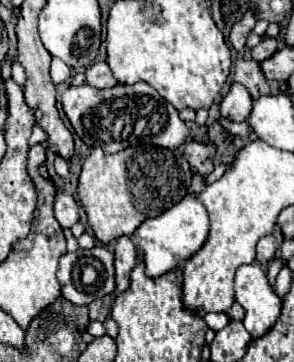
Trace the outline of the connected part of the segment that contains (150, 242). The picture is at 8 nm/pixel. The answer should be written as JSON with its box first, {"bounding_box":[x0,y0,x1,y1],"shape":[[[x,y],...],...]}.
{"bounding_box":[138,195,208,277],"shape":[[[186,195],[176,205],[172,205],[168,211],[154,219],[146,219],[138,229],[138,253],[144,257],[146,263],[146,275],[156,277],[172,271],[172,267],[178,267],[188,259],[188,255],[196,253],[204,239],[208,237],[208,211],[200,203],[198,197]]]}

